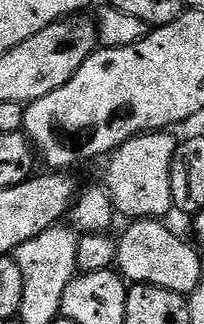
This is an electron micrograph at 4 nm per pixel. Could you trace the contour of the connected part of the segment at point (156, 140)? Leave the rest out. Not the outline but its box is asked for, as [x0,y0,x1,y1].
[109,133,177,221]

